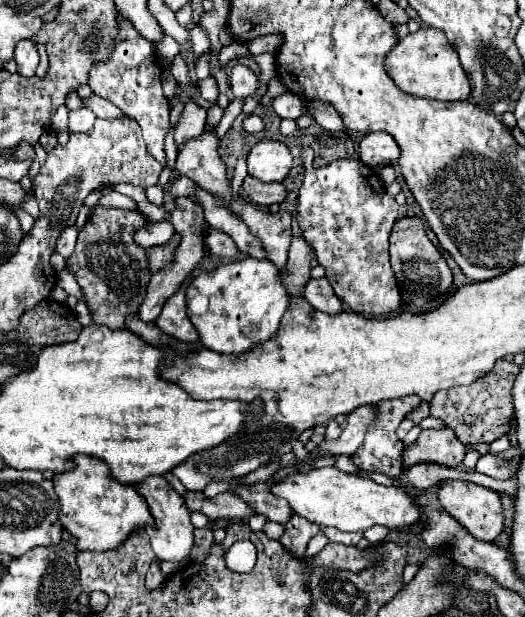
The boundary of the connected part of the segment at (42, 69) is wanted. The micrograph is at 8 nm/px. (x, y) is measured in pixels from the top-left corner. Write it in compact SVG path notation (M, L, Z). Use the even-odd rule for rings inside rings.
M37 43L36 47L38 49L38 53L40 57L40 62L36 70L36 75L38 77L44 77L49 68L48 54L46 51L46 47L44 45Z

